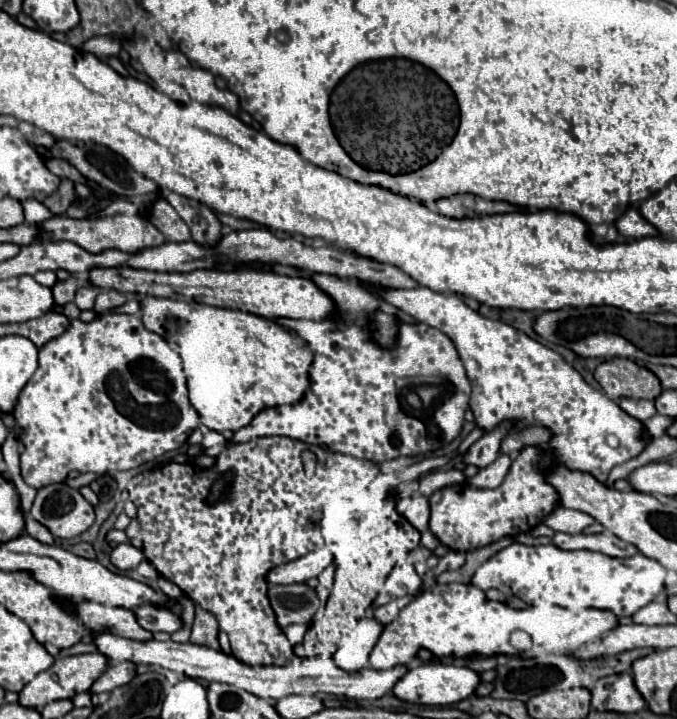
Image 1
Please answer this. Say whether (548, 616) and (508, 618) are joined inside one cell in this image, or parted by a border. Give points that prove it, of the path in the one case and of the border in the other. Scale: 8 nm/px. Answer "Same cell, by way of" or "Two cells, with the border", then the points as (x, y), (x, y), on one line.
Same cell, by way of (528, 618)

